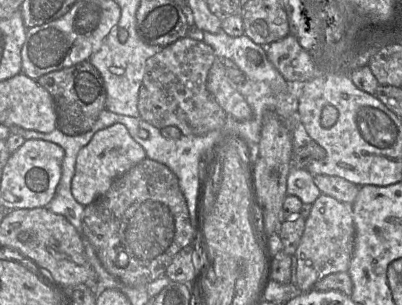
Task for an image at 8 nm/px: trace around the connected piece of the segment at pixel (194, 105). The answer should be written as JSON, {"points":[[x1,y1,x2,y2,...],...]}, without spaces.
{"points":[[189,37,175,41,148,58,138,98,140,118,158,129,178,127,186,136,221,130,227,114,207,89,208,73,216,59,211,46]]}

